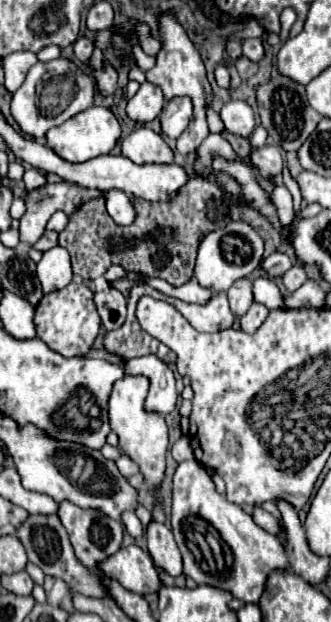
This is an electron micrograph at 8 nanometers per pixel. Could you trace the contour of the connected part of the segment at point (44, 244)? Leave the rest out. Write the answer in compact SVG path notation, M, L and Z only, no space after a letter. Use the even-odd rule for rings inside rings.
M46 231L32 247L40 249L40 251L48 251L48 249L52 249L56 245L58 245L58 233L56 231Z

